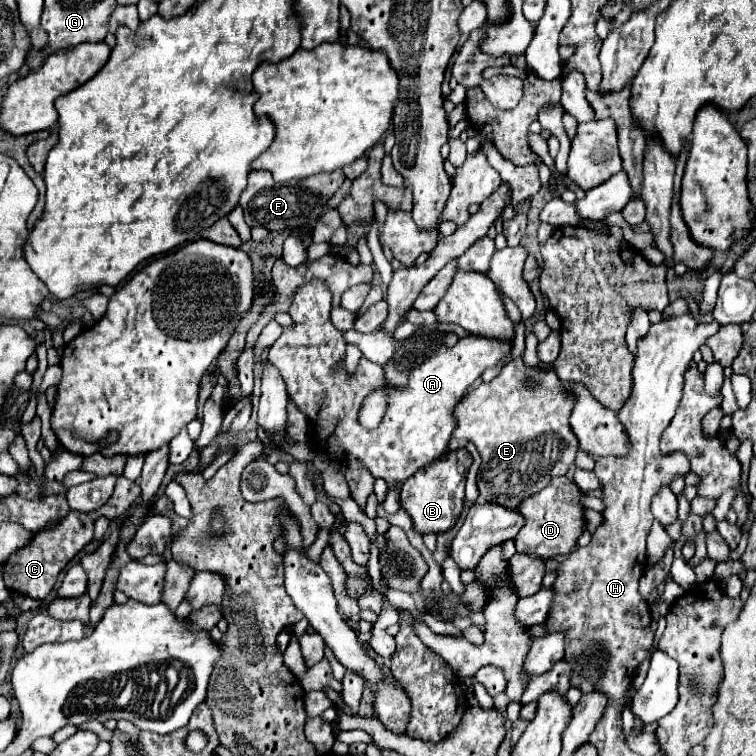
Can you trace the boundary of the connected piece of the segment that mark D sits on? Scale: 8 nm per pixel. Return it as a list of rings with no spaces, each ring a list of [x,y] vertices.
[[[556,477],[540,493],[524,499],[524,503],[520,503],[518,507],[520,515],[524,515],[524,527],[514,539],[516,551],[540,559],[568,555],[574,549],[578,535],[586,527],[582,517],[582,503],[580,503],[582,497],[584,495],[578,493],[574,481],[570,481],[568,477]]]

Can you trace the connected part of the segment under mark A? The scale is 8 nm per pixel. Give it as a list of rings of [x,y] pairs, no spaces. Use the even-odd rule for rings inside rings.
[[[314,279],[302,285],[288,311],[292,327],[286,327],[268,349],[268,359],[284,377],[292,401],[308,417],[316,449],[322,449],[332,457],[340,453],[340,461],[360,461],[374,479],[384,479],[388,489],[394,489],[418,469],[442,457],[456,427],[452,417],[454,405],[484,369],[494,367],[502,357],[510,355],[512,347],[502,341],[470,335],[460,339],[452,349],[434,347],[428,351],[424,361],[410,371],[406,387],[388,387],[384,365],[372,363],[366,357],[360,357],[352,375],[346,371],[346,341],[342,331],[332,325],[330,309],[332,293],[324,281]],[[378,389],[388,391],[388,411],[380,425],[368,431],[358,423],[358,413],[364,399]]]

